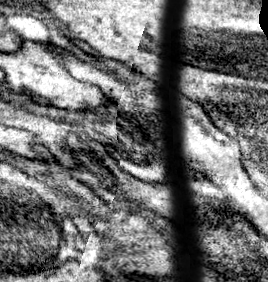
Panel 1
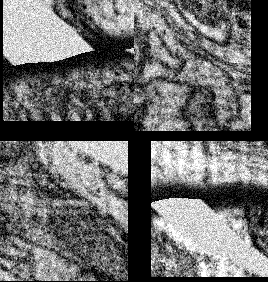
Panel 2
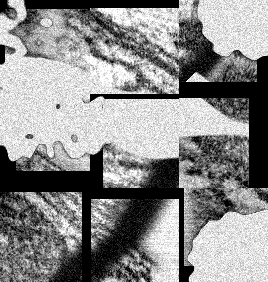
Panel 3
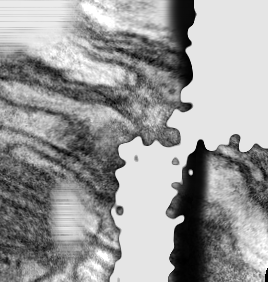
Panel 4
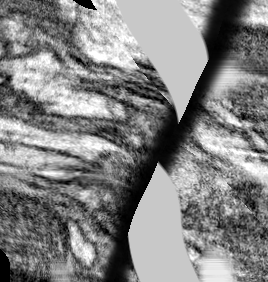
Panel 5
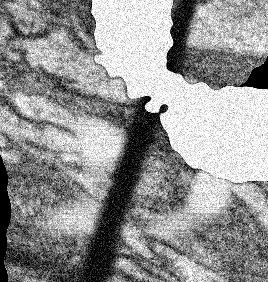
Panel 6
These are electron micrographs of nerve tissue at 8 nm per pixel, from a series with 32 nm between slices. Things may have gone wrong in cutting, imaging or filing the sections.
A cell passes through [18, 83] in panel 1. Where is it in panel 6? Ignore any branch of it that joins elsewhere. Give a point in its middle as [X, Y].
[58, 55]

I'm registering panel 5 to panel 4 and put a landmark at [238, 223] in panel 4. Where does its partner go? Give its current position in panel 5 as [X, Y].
[266, 191]

